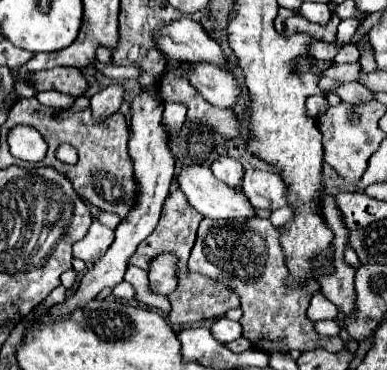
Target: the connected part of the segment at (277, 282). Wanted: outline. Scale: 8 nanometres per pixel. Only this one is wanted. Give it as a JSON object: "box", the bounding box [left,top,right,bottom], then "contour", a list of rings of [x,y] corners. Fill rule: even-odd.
{"box":[188,216,346,354],"contour":[[[252,216],[248,220],[202,218],[188,268],[224,282],[240,296],[244,312],[240,324],[244,330],[244,338],[248,338],[254,348],[260,348],[268,354],[290,352],[294,348],[300,352],[314,348],[328,348],[330,352],[340,352],[346,348],[342,338],[320,338],[314,332],[314,324],[306,318],[310,298],[314,292],[318,292],[320,286],[312,280],[302,288],[286,286],[288,268],[284,264],[284,254],[278,242],[278,230],[272,226],[268,218],[260,216]]]}

